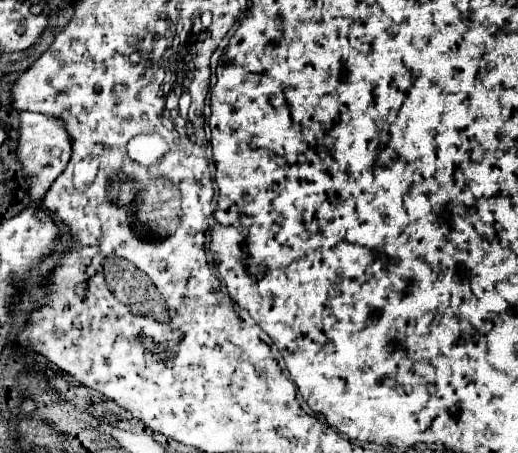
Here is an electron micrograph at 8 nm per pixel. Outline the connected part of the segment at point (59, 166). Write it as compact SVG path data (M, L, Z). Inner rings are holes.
M23 111L19 113L19 139L17 139L17 161L23 165L25 181L29 185L27 193L33 203L39 203L41 197L49 191L51 183L65 171L69 157L71 157L71 141L69 135L63 127L63 123L55 117L49 115L39 115L39 113L29 113Z

